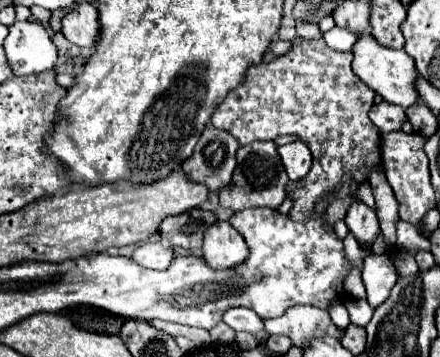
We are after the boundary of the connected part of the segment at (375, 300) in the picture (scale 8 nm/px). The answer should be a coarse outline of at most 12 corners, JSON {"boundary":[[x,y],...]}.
{"boundary":[[385,255],[363,261],[363,284],[373,308],[389,298],[398,275]]}

